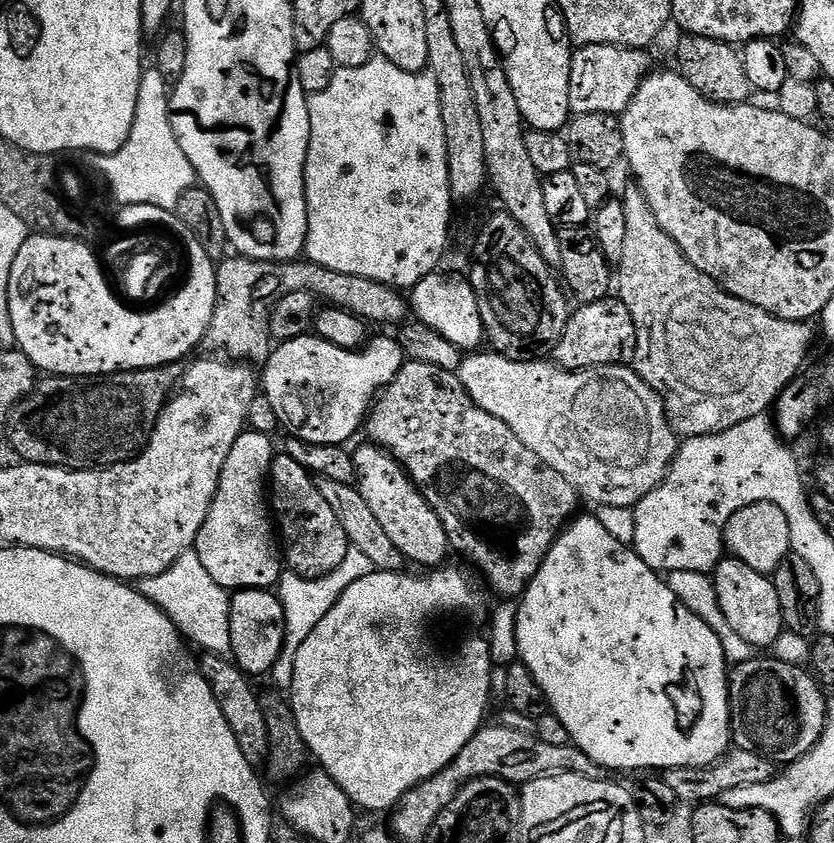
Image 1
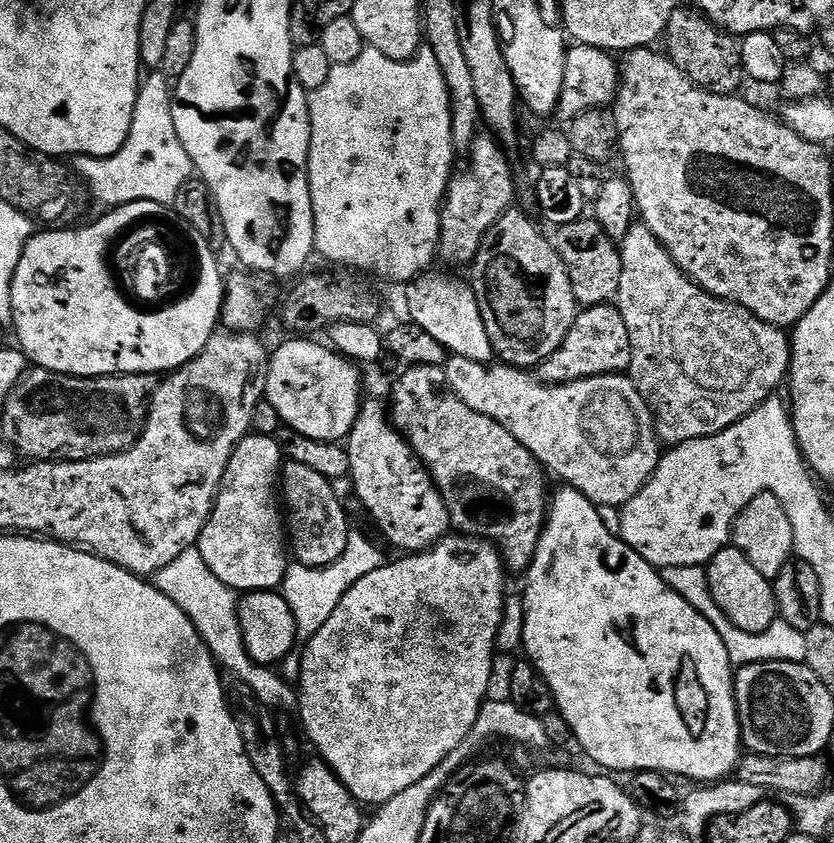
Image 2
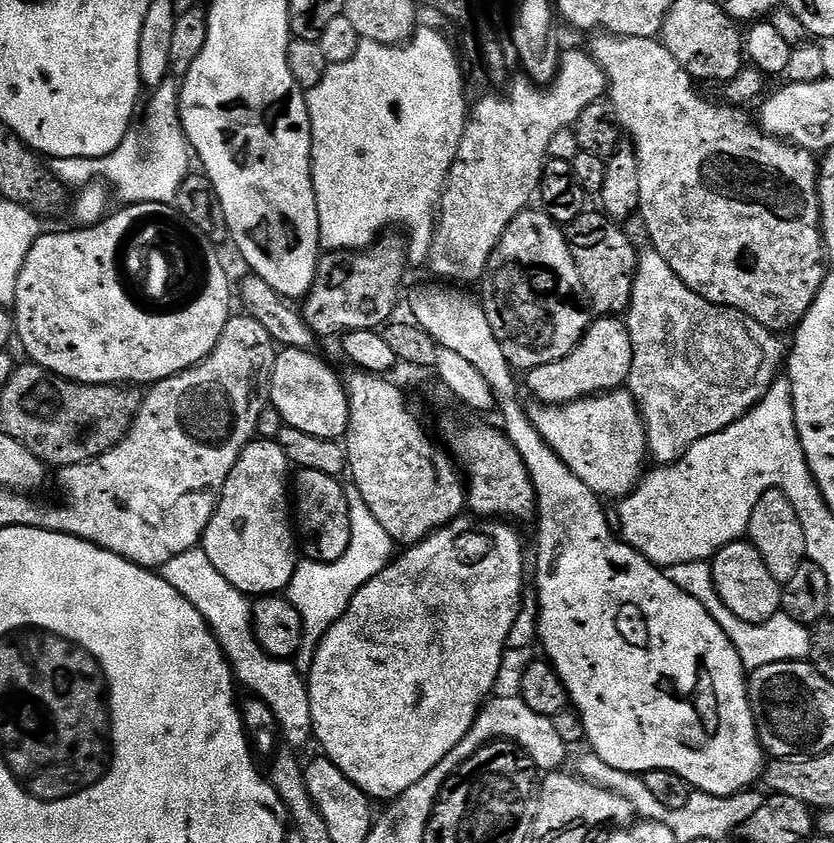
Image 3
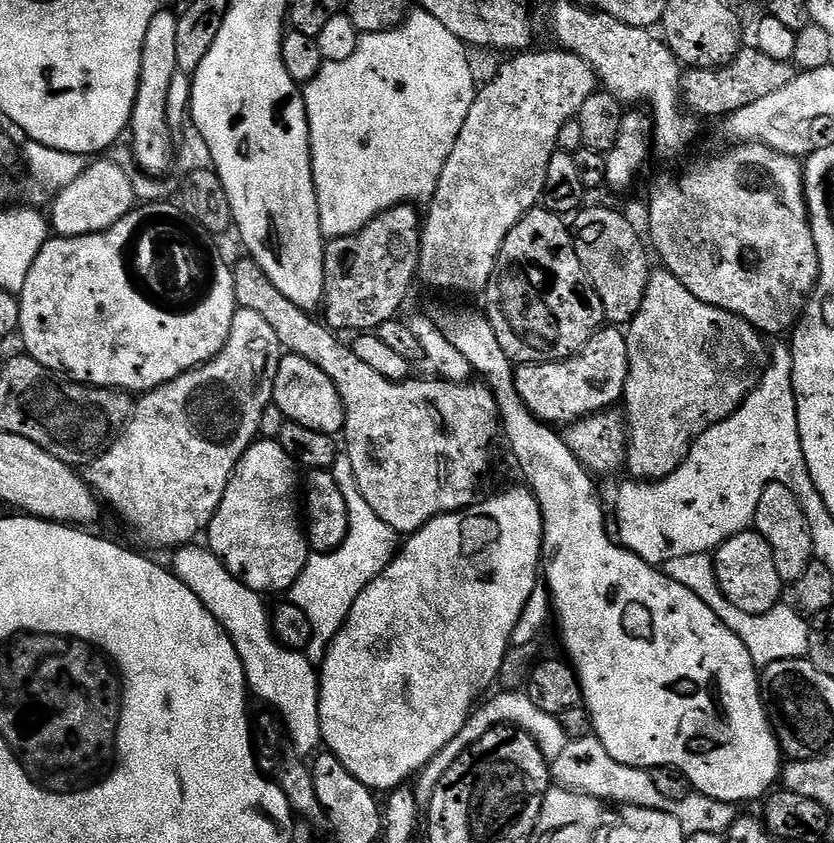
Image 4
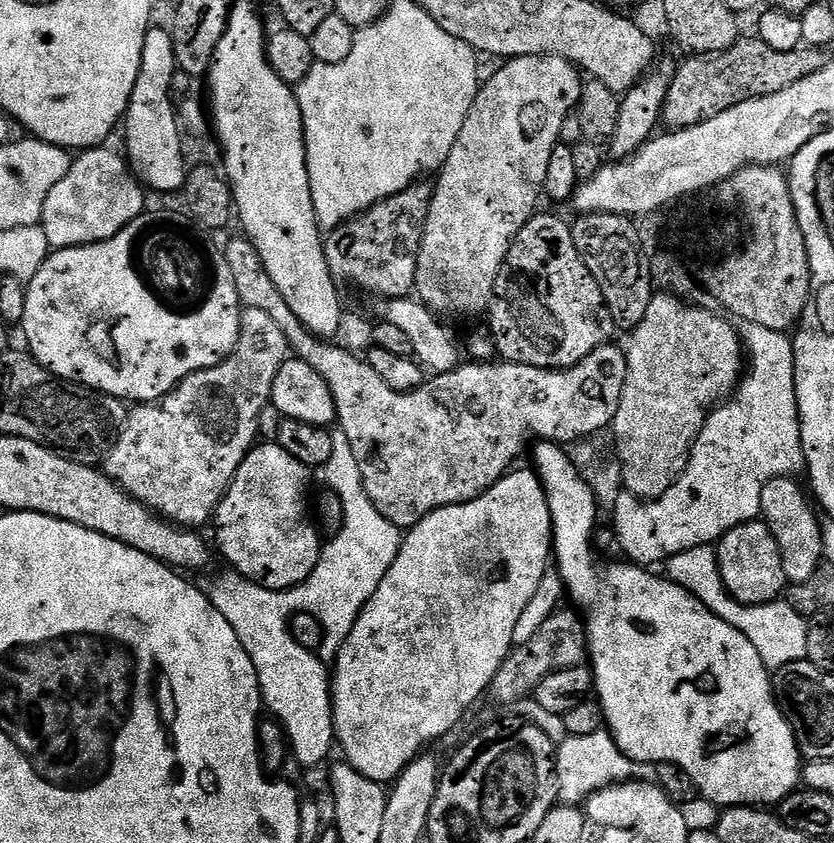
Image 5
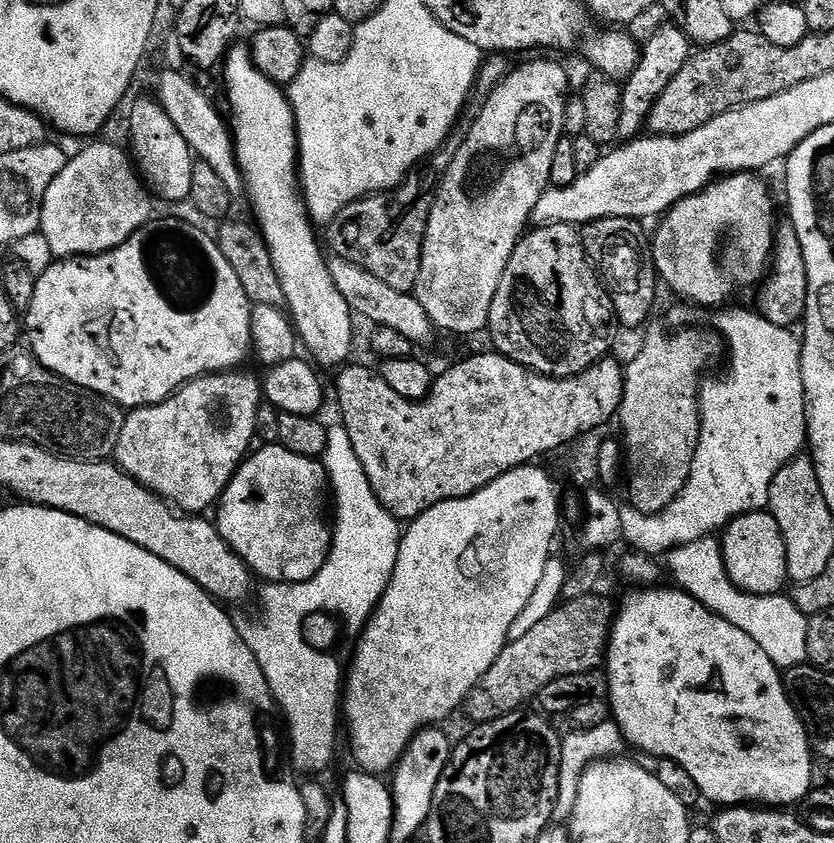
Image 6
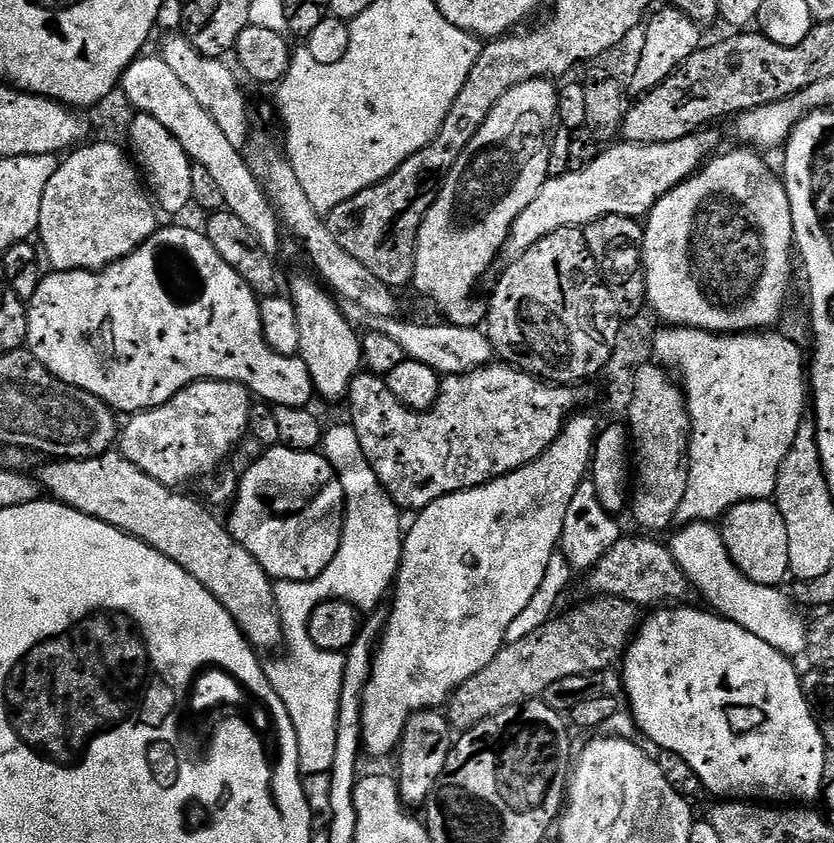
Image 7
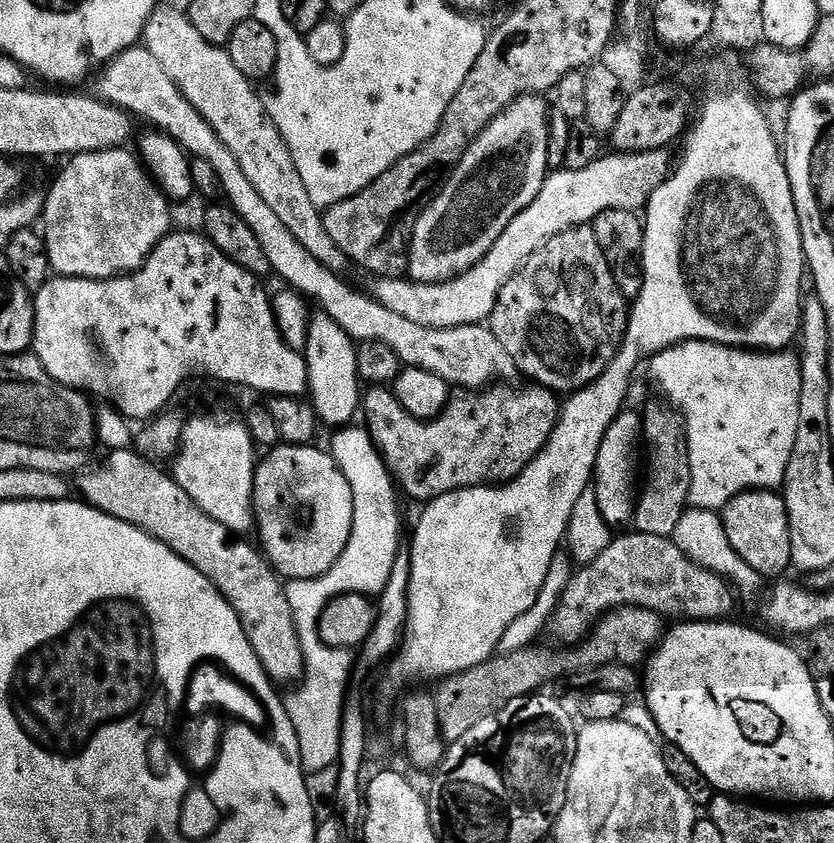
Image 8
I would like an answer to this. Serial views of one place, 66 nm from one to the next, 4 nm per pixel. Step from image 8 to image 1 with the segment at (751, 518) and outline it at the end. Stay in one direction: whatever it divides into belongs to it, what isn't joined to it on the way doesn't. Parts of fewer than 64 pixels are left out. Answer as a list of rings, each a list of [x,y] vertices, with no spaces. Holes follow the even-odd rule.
[[[735,558],[721,559],[714,569],[714,579],[718,606],[734,634],[741,636],[754,650],[771,649],[777,638],[786,631],[775,583],[769,577],[758,574],[758,570],[750,570],[750,566]]]

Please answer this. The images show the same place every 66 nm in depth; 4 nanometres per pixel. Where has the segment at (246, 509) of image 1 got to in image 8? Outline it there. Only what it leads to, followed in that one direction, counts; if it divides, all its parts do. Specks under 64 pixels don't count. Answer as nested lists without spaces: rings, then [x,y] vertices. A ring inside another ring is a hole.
[[[285,444],[273,447],[268,457],[261,459],[256,466],[254,474],[254,494],[252,495],[252,515],[254,517],[255,535],[260,535],[258,539],[259,547],[262,549],[267,561],[276,569],[277,573],[285,581],[290,580],[313,580],[322,574],[326,574],[326,570],[330,570],[330,566],[334,566],[334,562],[338,562],[338,558],[342,558],[342,550],[346,550],[346,542],[350,542],[352,537],[352,527],[354,526],[354,494],[350,494],[350,482],[346,482],[346,474],[342,474],[342,470],[334,462],[331,451],[324,452],[317,446],[309,446],[307,444]]]

